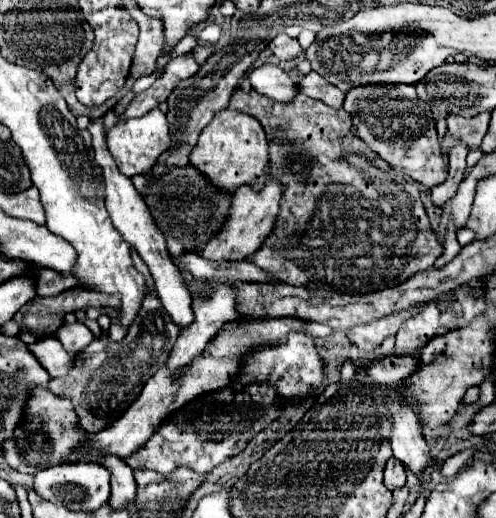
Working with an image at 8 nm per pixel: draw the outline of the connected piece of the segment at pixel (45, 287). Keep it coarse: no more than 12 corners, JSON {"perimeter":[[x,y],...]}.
{"perimeter":[[37,268],[37,296],[55,296],[77,286],[75,276]]}

